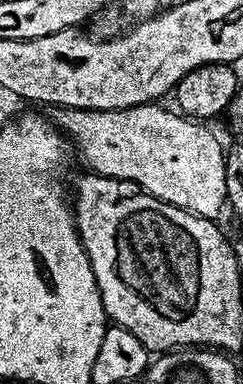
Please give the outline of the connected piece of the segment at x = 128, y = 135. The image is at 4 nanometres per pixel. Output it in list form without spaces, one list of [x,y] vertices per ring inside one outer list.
[[[160,104],[135,106],[134,108],[122,108],[121,110],[66,110],[60,108],[55,111],[56,118],[54,117],[54,122],[66,135],[69,143],[74,147],[75,153],[79,157],[80,154],[84,157],[84,162],[88,165],[87,169],[89,171],[95,172],[102,177],[118,178],[121,182],[131,184],[133,187],[139,188],[143,193],[152,195],[158,201],[168,202],[170,205],[176,205],[180,209],[189,210],[200,218],[207,218],[209,220],[219,219],[219,214],[222,212],[225,213],[226,210],[225,143],[222,144],[216,139],[215,132],[208,127],[211,125],[201,124],[199,121],[193,120],[177,112],[175,109],[172,110],[163,110]]]

